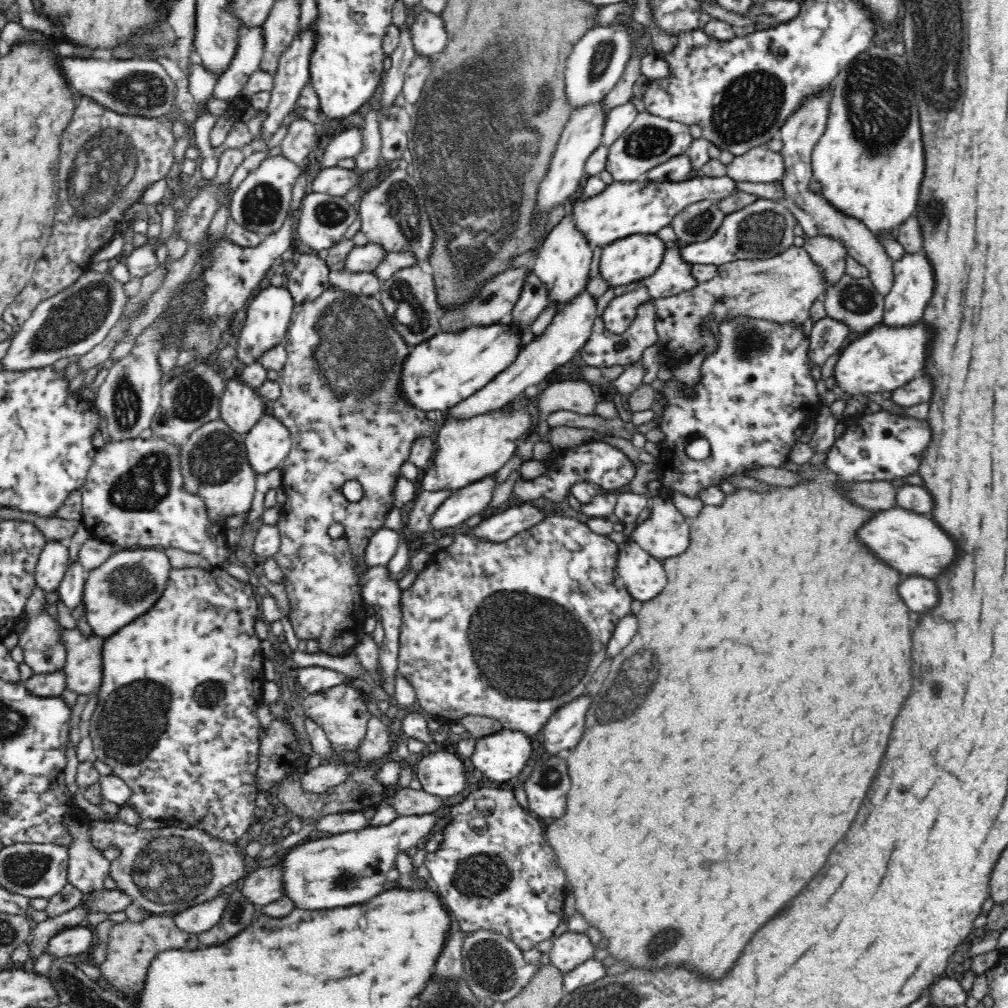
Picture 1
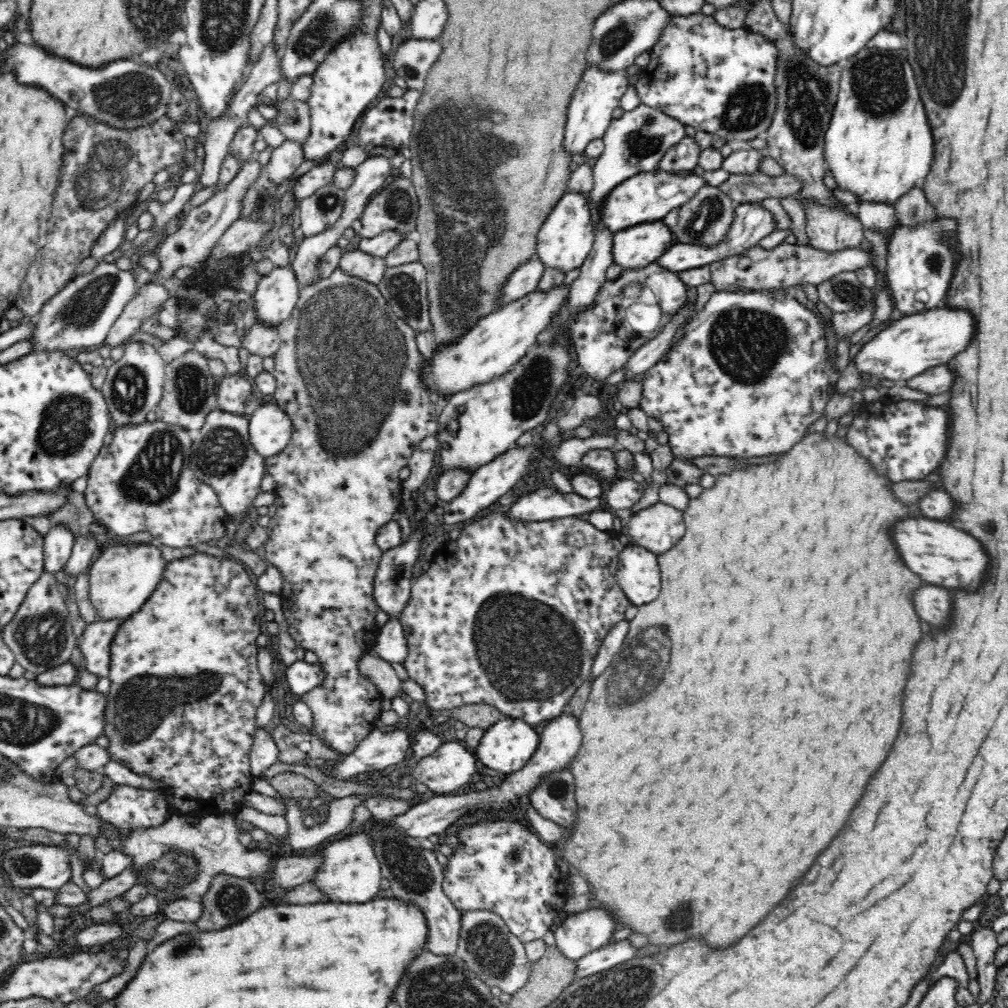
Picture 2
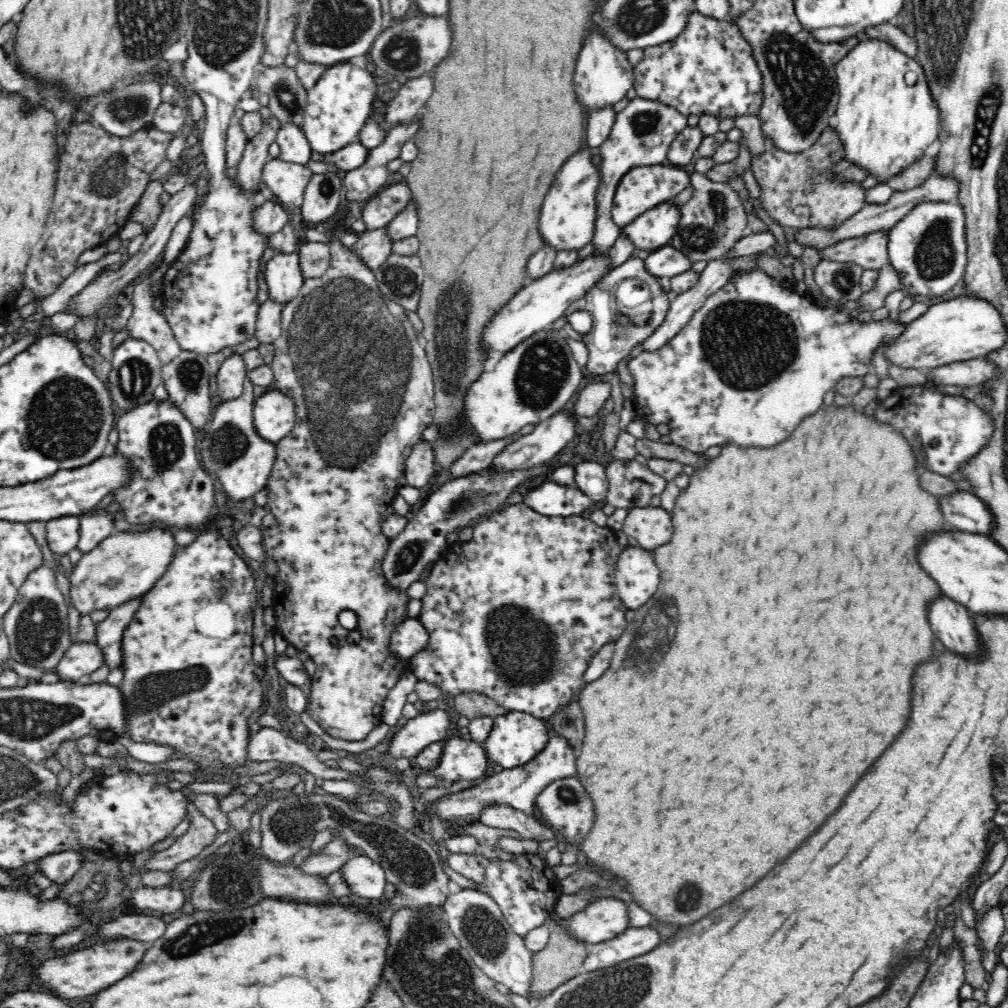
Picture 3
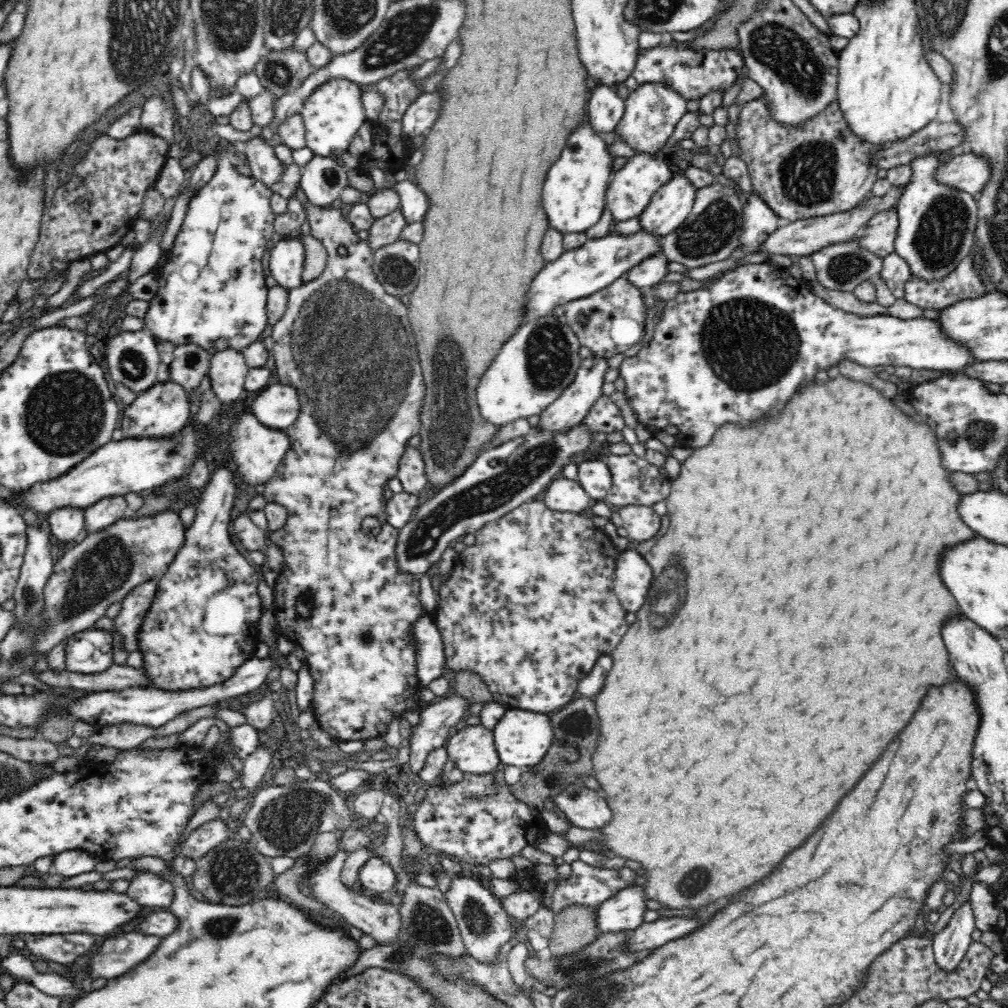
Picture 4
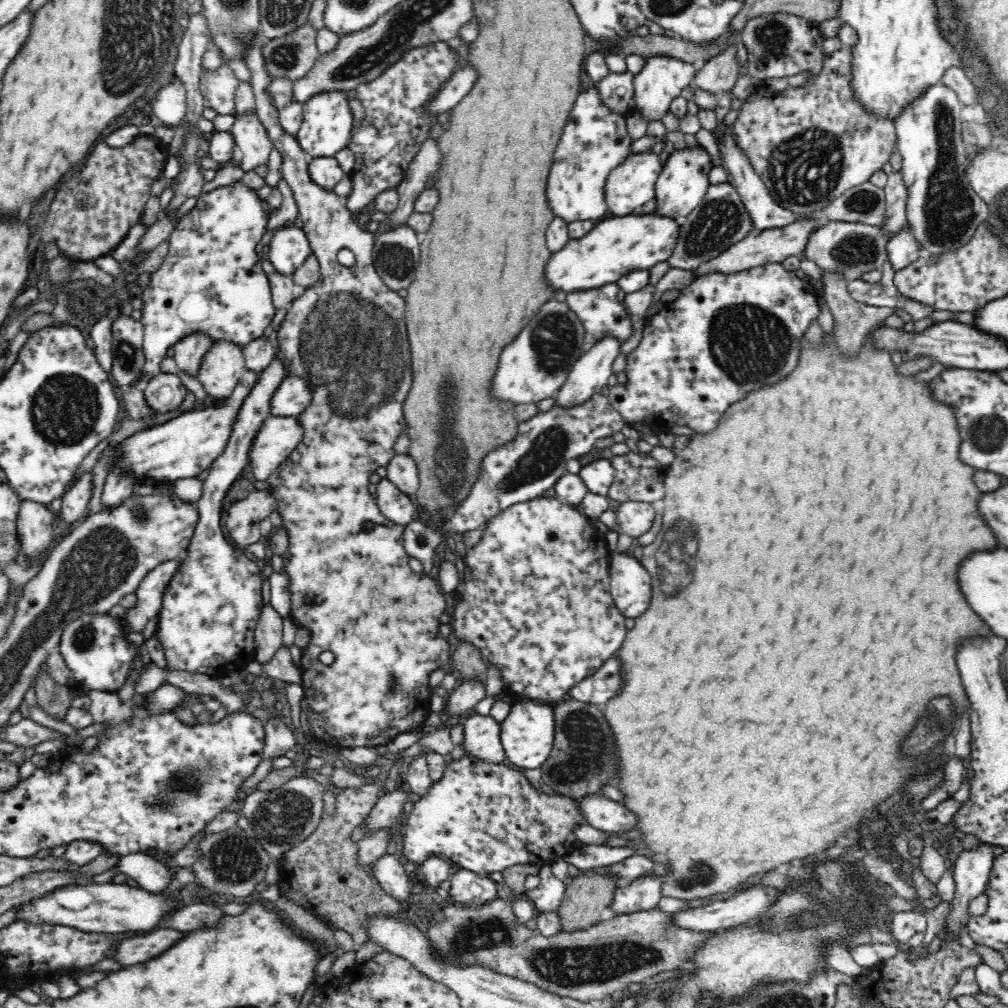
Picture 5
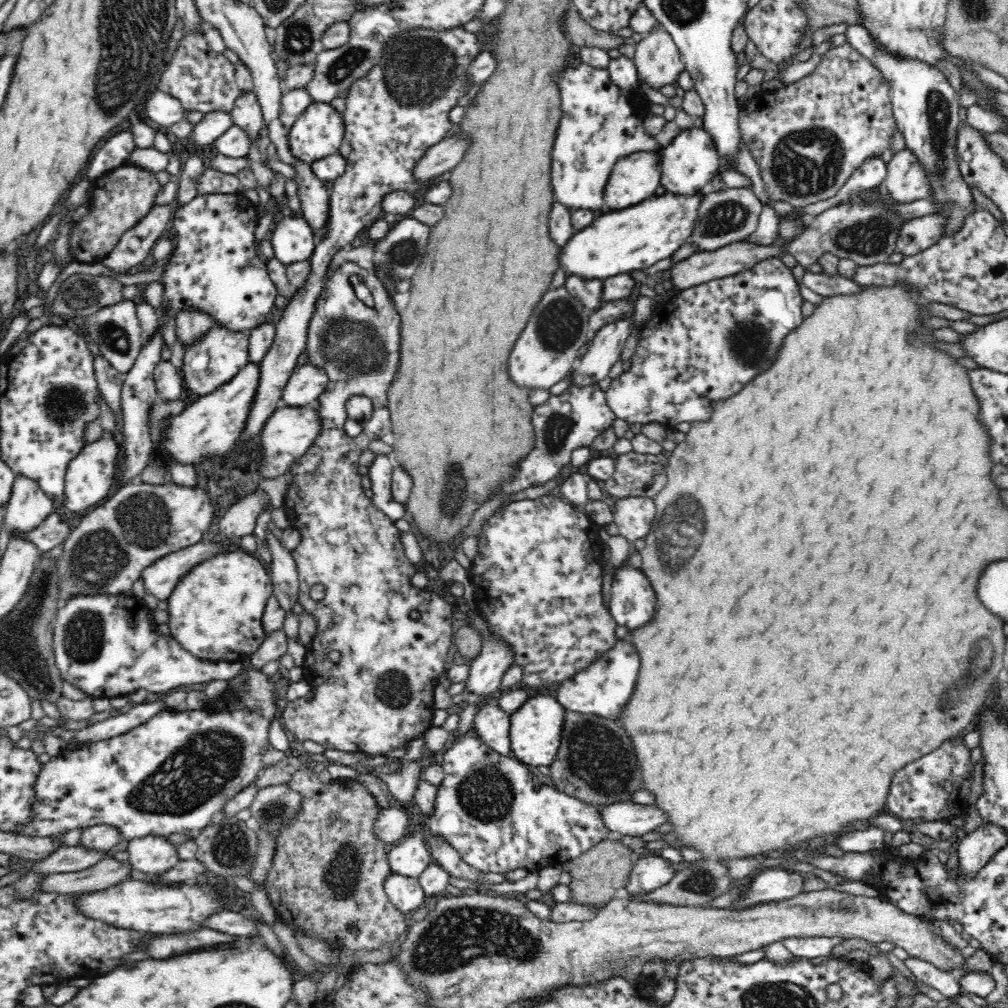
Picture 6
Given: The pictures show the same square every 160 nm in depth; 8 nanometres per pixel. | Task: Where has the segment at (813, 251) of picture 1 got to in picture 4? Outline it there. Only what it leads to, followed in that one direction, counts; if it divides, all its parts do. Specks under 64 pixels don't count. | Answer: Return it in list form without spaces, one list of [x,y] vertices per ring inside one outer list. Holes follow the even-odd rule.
[[[764,96],[742,107],[736,136],[740,146],[739,157],[748,167],[754,192],[778,215],[782,223],[806,220],[852,210],[866,201],[876,183],[878,169],[872,165],[874,154],[882,150],[878,145],[860,141],[850,130],[838,102],[832,102],[824,112],[808,120],[802,128],[783,128],[770,116]]]

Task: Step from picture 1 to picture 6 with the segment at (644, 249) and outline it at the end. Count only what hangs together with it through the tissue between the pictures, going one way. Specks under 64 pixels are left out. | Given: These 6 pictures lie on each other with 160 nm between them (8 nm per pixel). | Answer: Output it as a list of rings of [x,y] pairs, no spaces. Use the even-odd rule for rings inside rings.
[[[703,128],[683,130],[674,140],[671,140],[669,145],[660,150],[661,176],[659,185],[665,189],[666,194],[688,198],[688,196],[696,196],[696,194],[702,195],[709,190],[712,179],[721,167],[718,151],[710,138]]]

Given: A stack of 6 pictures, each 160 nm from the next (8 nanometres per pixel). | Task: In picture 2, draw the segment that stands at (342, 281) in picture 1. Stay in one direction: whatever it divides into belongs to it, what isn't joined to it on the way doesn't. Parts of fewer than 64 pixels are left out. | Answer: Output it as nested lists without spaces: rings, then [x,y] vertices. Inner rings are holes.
[[[360,249],[345,252],[340,257],[339,267],[342,273],[362,279],[372,285],[382,280],[386,268],[383,258],[372,257]]]

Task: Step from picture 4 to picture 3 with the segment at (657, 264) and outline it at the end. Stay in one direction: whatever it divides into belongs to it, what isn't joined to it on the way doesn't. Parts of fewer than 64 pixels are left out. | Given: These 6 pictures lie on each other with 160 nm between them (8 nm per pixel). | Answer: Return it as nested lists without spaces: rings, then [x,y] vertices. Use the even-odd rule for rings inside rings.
[[[671,244],[661,246],[650,252],[643,261],[648,272],[658,279],[664,278],[664,276],[672,278],[672,276],[689,271],[694,263],[691,258],[688,258]]]

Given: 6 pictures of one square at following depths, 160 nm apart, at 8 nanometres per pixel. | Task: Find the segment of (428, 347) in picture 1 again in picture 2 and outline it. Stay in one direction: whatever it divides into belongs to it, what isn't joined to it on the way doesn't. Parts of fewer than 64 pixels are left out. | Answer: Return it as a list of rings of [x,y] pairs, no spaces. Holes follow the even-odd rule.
[[[560,285],[548,292],[538,293],[531,291],[524,298],[515,300],[503,306],[500,310],[494,310],[490,314],[478,319],[473,328],[466,332],[462,337],[453,342],[444,342],[438,344],[432,349],[432,356],[426,359],[422,356],[422,368],[420,368],[420,383],[426,387],[426,391],[432,394],[435,392],[440,396],[441,402],[454,396],[457,392],[471,389],[479,384],[486,384],[491,380],[501,377],[508,372],[515,364],[528,352],[529,346],[535,345],[537,336],[551,322],[558,317],[558,308],[566,302],[568,298],[569,287]]]

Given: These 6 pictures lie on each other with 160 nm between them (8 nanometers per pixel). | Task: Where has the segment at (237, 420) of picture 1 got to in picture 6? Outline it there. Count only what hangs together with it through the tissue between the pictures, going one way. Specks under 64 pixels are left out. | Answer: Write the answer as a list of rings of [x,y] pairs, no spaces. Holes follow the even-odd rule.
[[[215,324],[200,342],[194,343],[185,350],[181,373],[186,386],[201,397],[229,383],[249,363],[248,342],[248,333],[233,332]]]

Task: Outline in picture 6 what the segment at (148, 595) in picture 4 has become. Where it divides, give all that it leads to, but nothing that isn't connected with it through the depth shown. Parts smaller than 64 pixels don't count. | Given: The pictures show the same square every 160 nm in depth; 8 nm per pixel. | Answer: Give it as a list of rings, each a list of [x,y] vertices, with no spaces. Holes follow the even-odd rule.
[[[200,542],[154,562],[142,572],[141,579],[146,594],[156,597],[158,601],[167,601],[190,568],[194,568],[202,560],[209,560],[224,549],[226,548],[214,542],[209,544]]]

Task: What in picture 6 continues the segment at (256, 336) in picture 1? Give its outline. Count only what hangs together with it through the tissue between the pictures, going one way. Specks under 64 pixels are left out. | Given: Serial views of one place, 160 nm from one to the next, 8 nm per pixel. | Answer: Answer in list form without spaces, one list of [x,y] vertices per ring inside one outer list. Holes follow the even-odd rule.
[[[280,216],[272,227],[271,245],[274,257],[288,266],[309,260],[317,245],[317,238],[303,216]]]

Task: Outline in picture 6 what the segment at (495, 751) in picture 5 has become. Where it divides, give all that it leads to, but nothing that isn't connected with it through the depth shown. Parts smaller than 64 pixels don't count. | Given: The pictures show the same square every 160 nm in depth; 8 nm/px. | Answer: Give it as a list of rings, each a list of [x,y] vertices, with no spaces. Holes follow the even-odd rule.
[[[483,705],[476,712],[473,719],[473,727],[482,741],[482,745],[500,753],[502,756],[511,756],[510,715],[504,713],[498,705]]]

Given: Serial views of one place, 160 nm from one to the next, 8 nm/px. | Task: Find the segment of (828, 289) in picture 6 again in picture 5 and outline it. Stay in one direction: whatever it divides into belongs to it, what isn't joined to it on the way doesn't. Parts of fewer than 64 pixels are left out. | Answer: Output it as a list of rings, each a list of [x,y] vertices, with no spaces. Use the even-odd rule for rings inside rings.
[[[886,261],[882,268],[882,279],[875,284],[868,283],[863,279],[856,279],[847,282],[847,289],[854,300],[860,301],[868,306],[903,308],[911,314],[911,320],[904,323],[905,332],[913,332],[915,323],[928,316],[933,308],[918,301],[910,300],[895,287],[893,282],[894,271],[889,261]]]

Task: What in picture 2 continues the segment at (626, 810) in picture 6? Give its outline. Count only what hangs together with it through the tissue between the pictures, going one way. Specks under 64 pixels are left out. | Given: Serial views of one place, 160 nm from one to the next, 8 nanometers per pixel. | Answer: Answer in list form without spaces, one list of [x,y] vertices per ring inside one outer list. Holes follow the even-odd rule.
[[[568,767],[552,774],[544,774],[534,790],[530,790],[528,798],[544,818],[572,830],[578,808],[574,798],[574,778]]]

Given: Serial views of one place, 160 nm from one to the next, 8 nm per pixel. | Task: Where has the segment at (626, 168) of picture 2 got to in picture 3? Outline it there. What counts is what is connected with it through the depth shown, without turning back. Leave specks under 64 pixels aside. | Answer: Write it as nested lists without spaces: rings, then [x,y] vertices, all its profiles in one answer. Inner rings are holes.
[[[638,97],[630,101],[630,104],[617,114],[608,139],[596,151],[601,158],[600,164],[596,166],[601,184],[595,193],[597,194],[595,197],[597,218],[594,236],[590,242],[596,255],[608,257],[610,248],[614,246],[621,234],[621,228],[616,226],[611,217],[613,200],[620,179],[633,168],[662,165],[662,162],[667,159],[672,141],[684,128],[687,128],[687,117],[677,112],[674,107]]]

